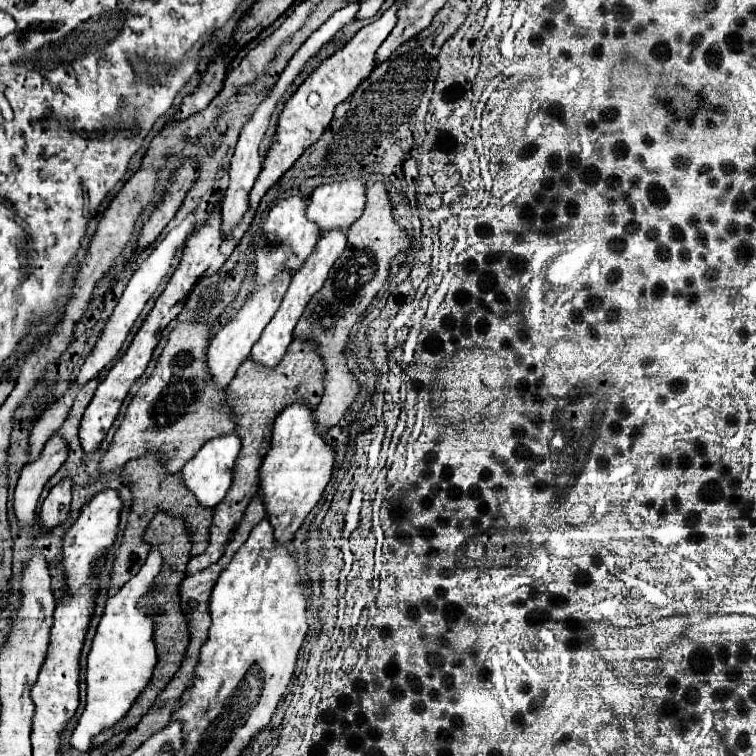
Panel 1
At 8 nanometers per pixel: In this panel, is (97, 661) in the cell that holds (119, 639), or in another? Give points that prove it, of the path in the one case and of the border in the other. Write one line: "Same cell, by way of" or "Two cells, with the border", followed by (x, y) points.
Same cell, by way of (108, 651)

